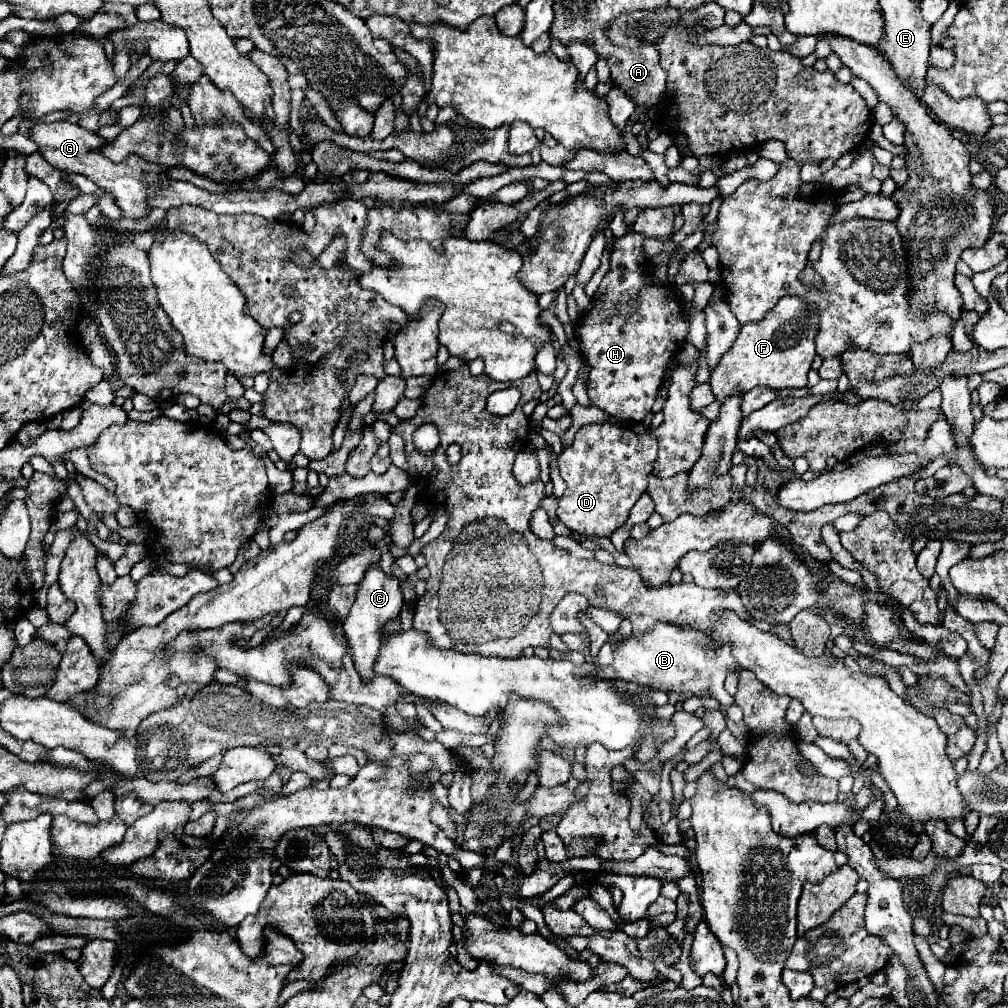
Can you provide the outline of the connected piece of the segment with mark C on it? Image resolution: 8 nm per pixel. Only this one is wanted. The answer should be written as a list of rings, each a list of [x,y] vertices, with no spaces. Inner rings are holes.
[[[369,569],[363,577],[363,581],[359,583],[357,589],[357,599],[347,615],[347,619],[343,621],[343,629],[347,635],[347,641],[351,645],[351,653],[353,653],[353,661],[355,661],[355,669],[361,675],[361,679],[367,683],[375,677],[373,673],[373,665],[379,657],[379,649],[381,649],[381,639],[383,639],[383,627],[389,619],[397,619],[399,611],[403,605],[403,595],[401,595],[401,587],[399,587],[399,579],[395,577],[387,577],[381,569]]]

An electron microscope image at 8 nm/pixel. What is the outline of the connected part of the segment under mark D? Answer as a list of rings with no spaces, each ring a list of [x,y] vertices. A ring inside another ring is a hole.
[[[613,423],[581,427],[575,441],[561,453],[561,477],[567,489],[557,507],[559,521],[585,537],[611,537],[611,533],[627,521],[635,501],[647,491],[655,459],[657,437],[651,429],[635,433]]]

